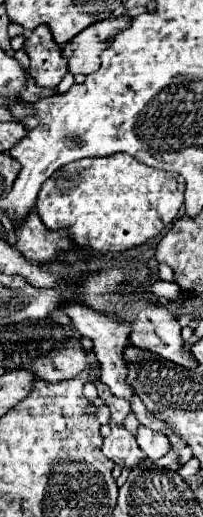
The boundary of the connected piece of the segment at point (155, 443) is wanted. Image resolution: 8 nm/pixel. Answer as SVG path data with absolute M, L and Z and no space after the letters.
M142 425L138 427L136 441L138 441L138 447L148 455L150 461L156 461L156 459L160 459L162 455L166 455L170 451L170 443L168 443L164 433L152 431L152 429L142 427Z

